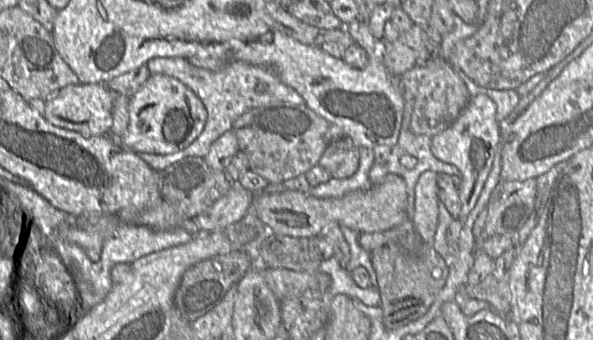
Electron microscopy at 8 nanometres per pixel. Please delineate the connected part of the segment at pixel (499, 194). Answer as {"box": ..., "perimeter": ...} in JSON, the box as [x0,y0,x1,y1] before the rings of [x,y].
{"box":[487,178,536,238],"perimeter":[[[536,178],[500,181],[492,191],[487,204],[487,238],[517,233],[534,211],[536,195]]]}

